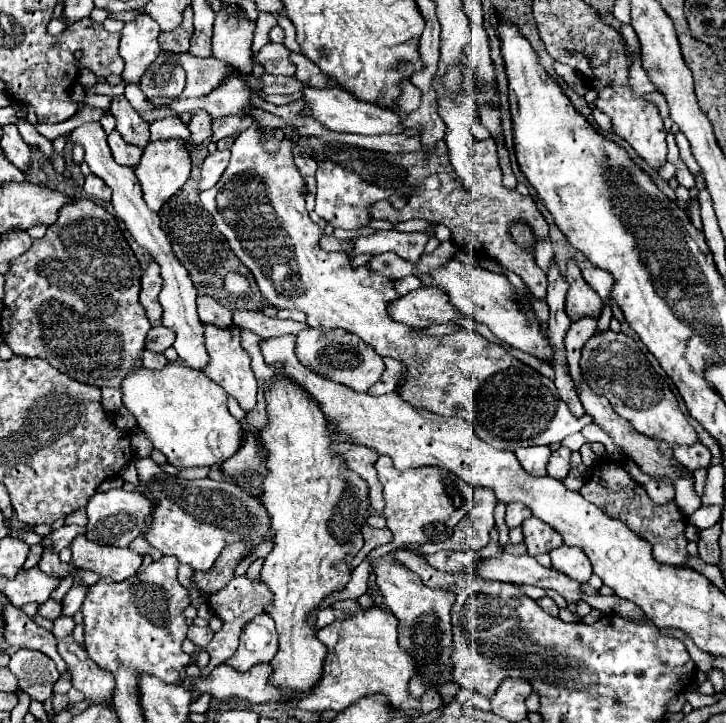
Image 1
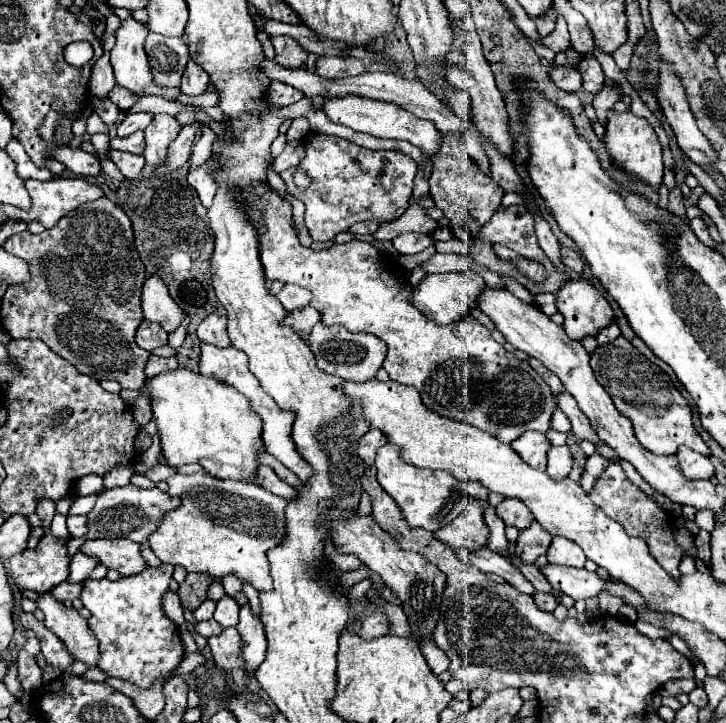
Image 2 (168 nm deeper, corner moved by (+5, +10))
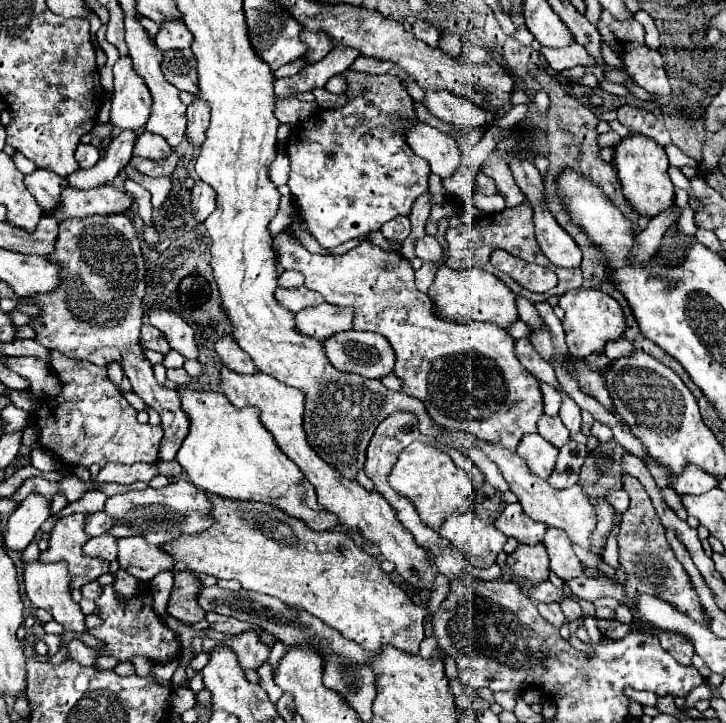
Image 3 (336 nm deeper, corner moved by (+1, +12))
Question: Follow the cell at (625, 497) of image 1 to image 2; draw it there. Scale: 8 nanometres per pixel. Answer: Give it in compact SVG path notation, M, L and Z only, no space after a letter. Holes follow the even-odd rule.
M609 464L605 468L605 472L599 476L599 480L595 482L589 498L595 502L595 506L599 506L609 518L617 520L627 536L637 536L643 538L649 546L649 554L661 564L661 568L665 572L669 572L673 578L681 578L679 574L679 562L683 558L683 548L677 546L673 532L671 532L671 518L669 514L665 514L665 510L661 510L657 506L657 502L653 502L645 492L641 492L637 486L633 486L629 482L629 478L625 478L625 472L621 468L621 464Z

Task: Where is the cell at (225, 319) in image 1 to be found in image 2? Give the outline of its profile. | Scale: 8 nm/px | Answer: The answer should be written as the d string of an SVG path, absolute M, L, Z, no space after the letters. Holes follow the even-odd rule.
M209 314L197 328L197 336L201 342L207 342L219 348L231 346L229 336L225 334L225 316L219 314Z

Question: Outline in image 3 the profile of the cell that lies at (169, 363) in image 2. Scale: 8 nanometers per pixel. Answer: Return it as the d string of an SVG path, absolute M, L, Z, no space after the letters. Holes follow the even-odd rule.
M167 368L167 378L169 378L171 382L179 384L179 386L185 386L185 384L193 382L191 376L185 372L185 368Z

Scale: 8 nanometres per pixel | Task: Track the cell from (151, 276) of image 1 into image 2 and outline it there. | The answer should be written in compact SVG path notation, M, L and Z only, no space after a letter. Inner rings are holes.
M149 276L143 286L143 316L149 322L157 322L167 334L183 322L183 310L173 302L165 284L157 276Z

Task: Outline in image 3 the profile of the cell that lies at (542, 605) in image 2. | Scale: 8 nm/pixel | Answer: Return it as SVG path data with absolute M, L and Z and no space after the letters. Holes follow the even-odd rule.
M537 604L537 608L539 608L539 614L541 614L549 624L553 624L555 628L561 628L561 624L565 622L565 616L563 616L559 604Z

